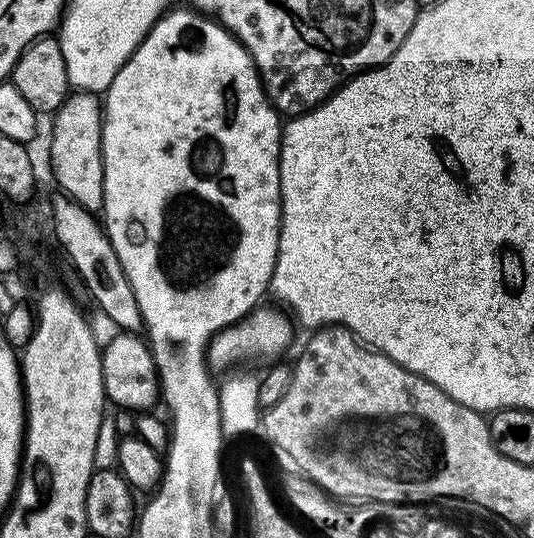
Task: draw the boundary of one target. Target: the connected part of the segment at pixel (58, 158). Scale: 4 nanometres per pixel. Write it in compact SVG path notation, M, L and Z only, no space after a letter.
M71 92L68 93L67 98L63 102L63 107L60 110L55 111L53 115L53 121L55 123L51 126L51 170L55 173L55 182L60 186L62 193L66 197L73 199L77 204L81 204L92 212L102 211L103 208L103 197L105 196L105 172L103 171L103 108L101 105L101 98L98 94L89 94L86 92Z

